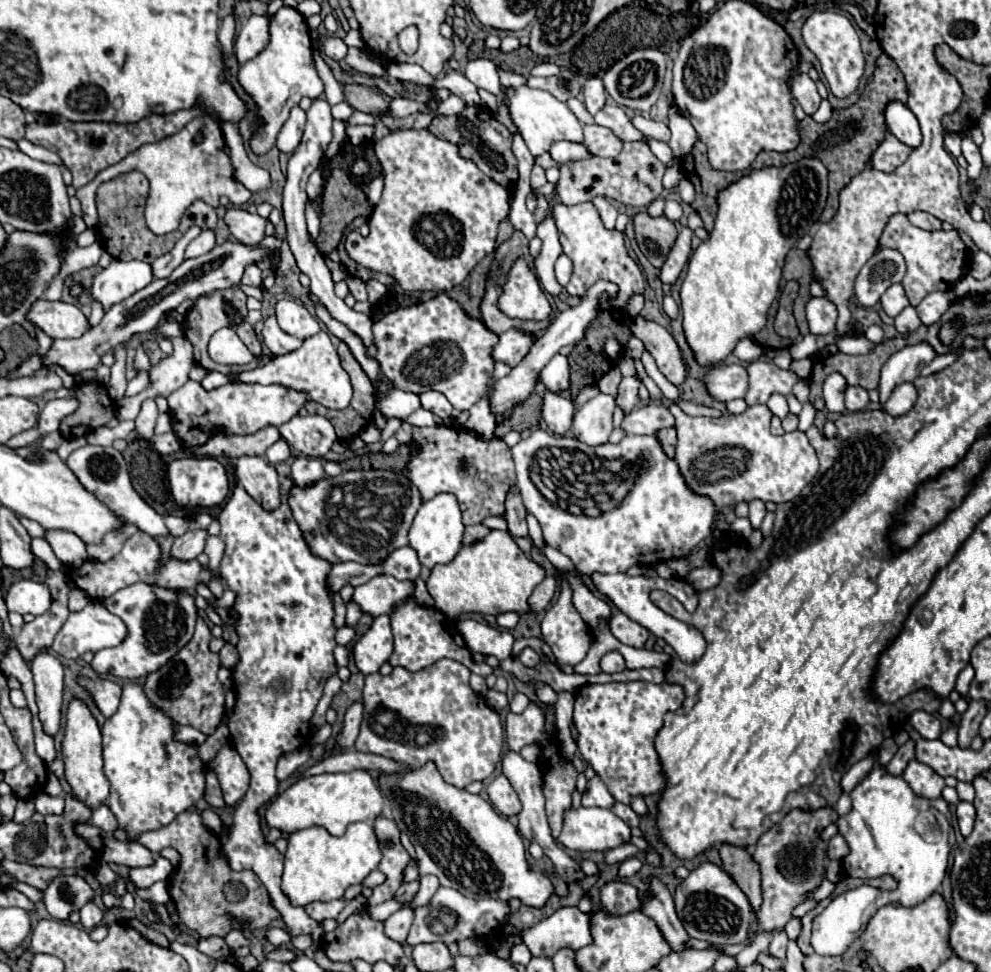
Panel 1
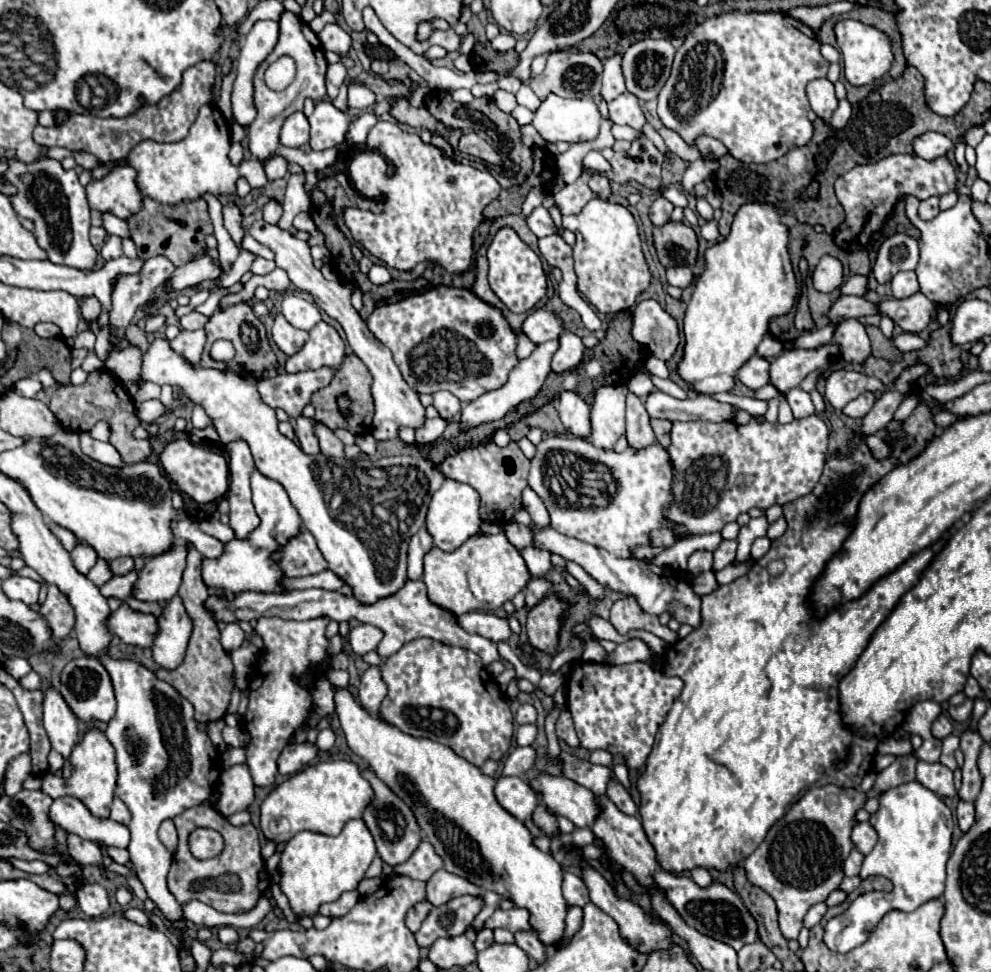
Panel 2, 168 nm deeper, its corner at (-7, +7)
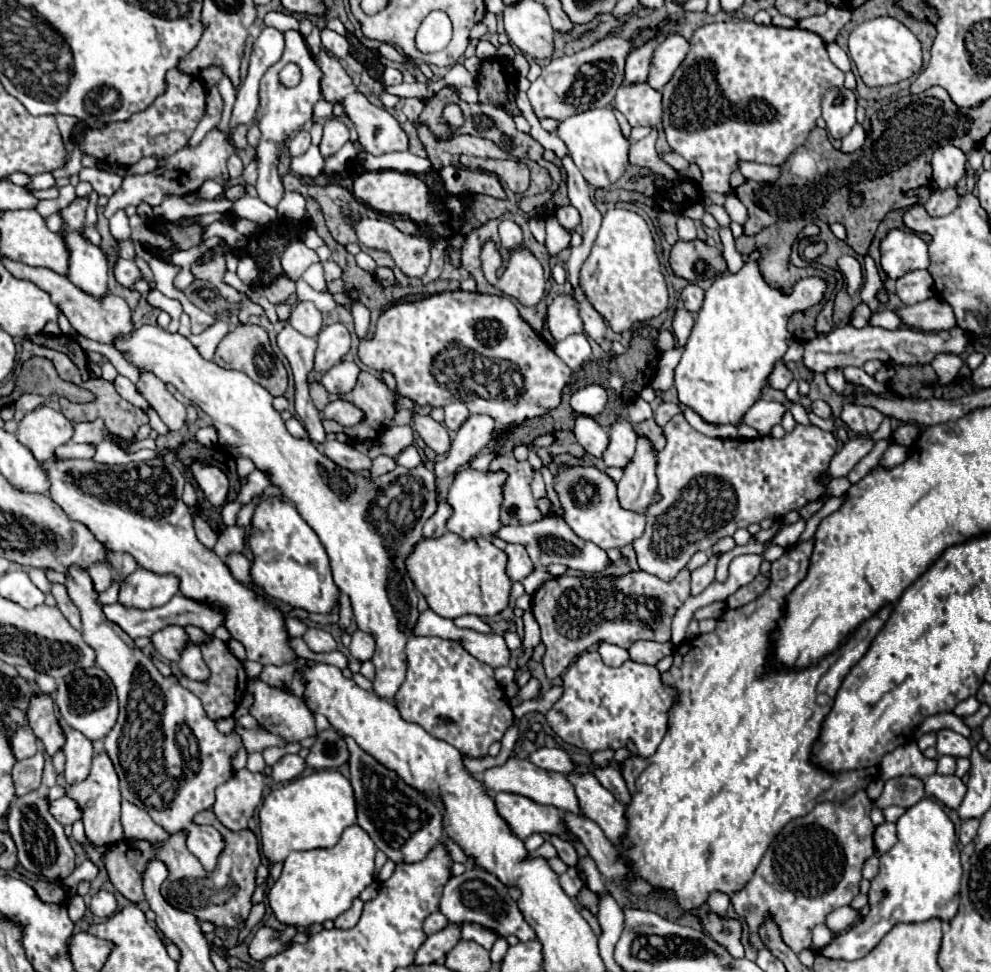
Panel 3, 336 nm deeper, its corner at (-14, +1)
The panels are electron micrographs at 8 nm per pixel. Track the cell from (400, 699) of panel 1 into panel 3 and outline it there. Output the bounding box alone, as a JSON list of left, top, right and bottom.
[393,636,515,758]

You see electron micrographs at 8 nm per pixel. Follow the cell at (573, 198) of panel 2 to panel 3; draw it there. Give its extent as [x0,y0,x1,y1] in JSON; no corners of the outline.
[555,204,581,232]

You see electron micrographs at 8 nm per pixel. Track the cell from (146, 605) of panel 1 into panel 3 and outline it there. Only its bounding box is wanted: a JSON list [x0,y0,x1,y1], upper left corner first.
[177,642,209,680]

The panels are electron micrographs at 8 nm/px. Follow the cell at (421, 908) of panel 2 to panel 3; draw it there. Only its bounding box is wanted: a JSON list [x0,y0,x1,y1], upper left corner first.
[423,912,447,936]

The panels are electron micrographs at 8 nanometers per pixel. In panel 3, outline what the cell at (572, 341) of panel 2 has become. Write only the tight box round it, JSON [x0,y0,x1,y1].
[553,334,591,370]

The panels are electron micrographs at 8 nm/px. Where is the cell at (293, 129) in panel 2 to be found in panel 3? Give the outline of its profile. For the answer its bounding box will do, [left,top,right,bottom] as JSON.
[287,130,311,156]

